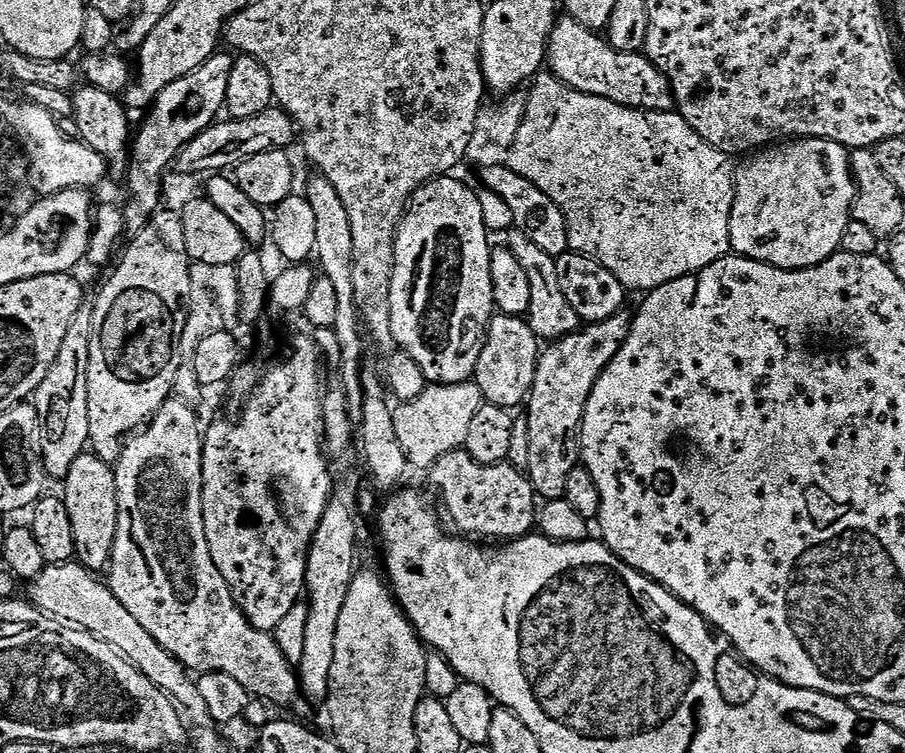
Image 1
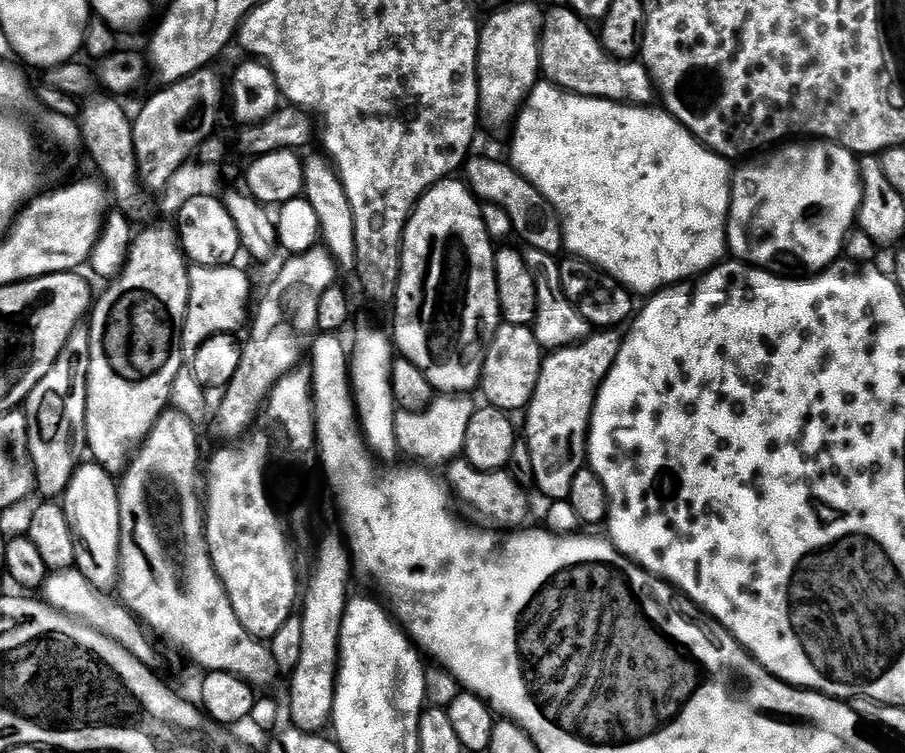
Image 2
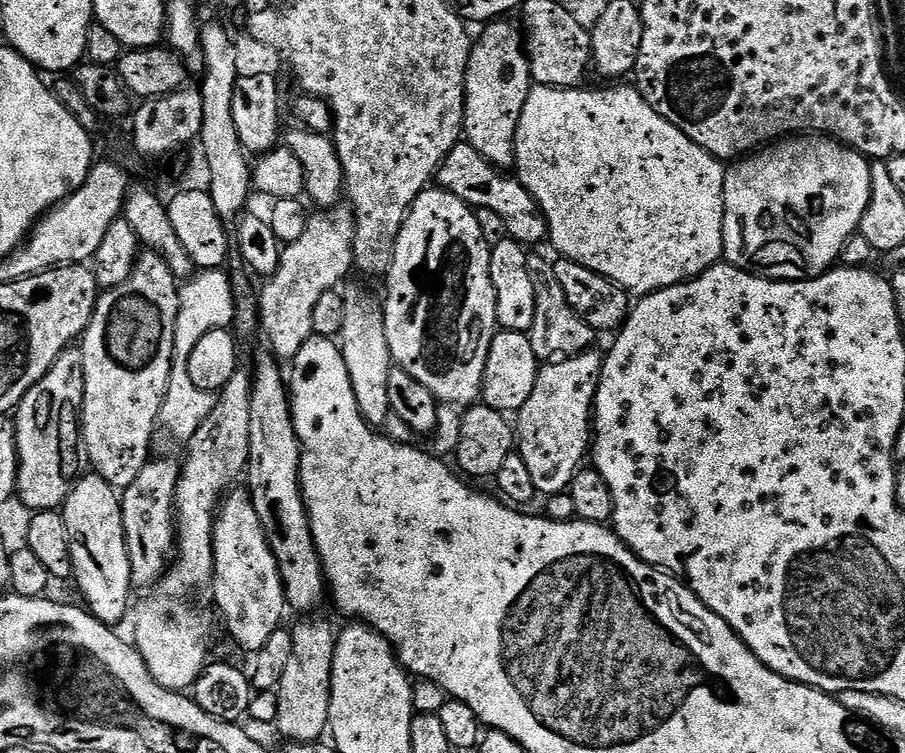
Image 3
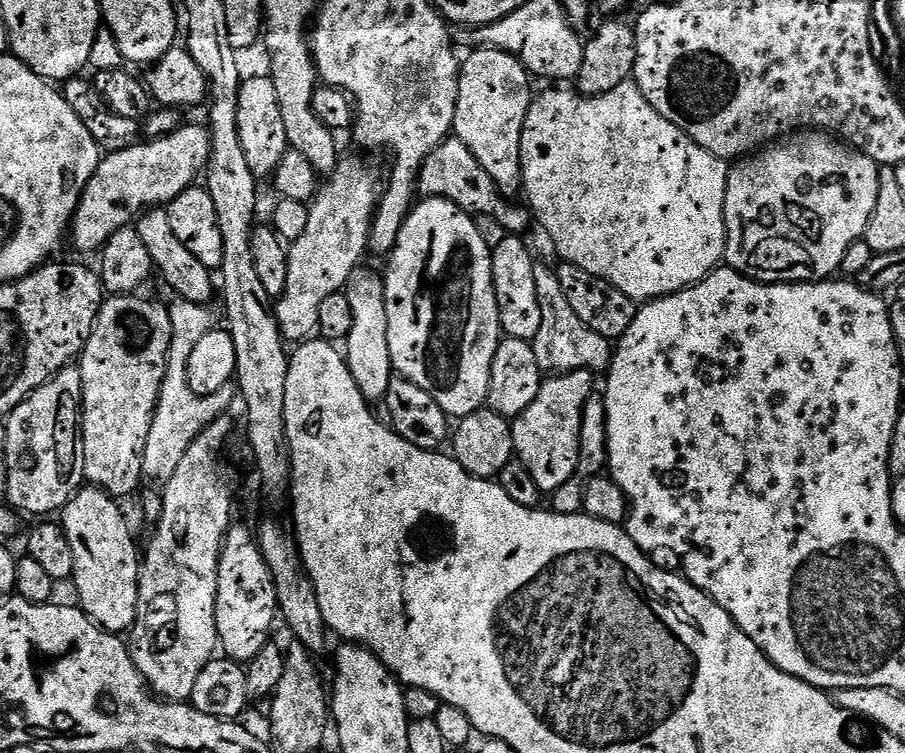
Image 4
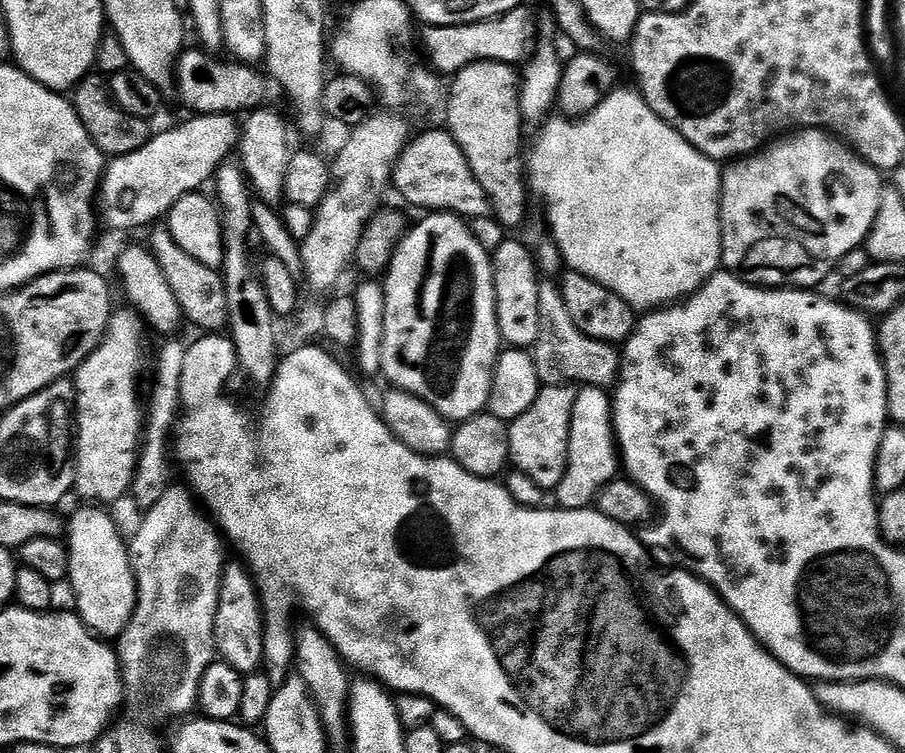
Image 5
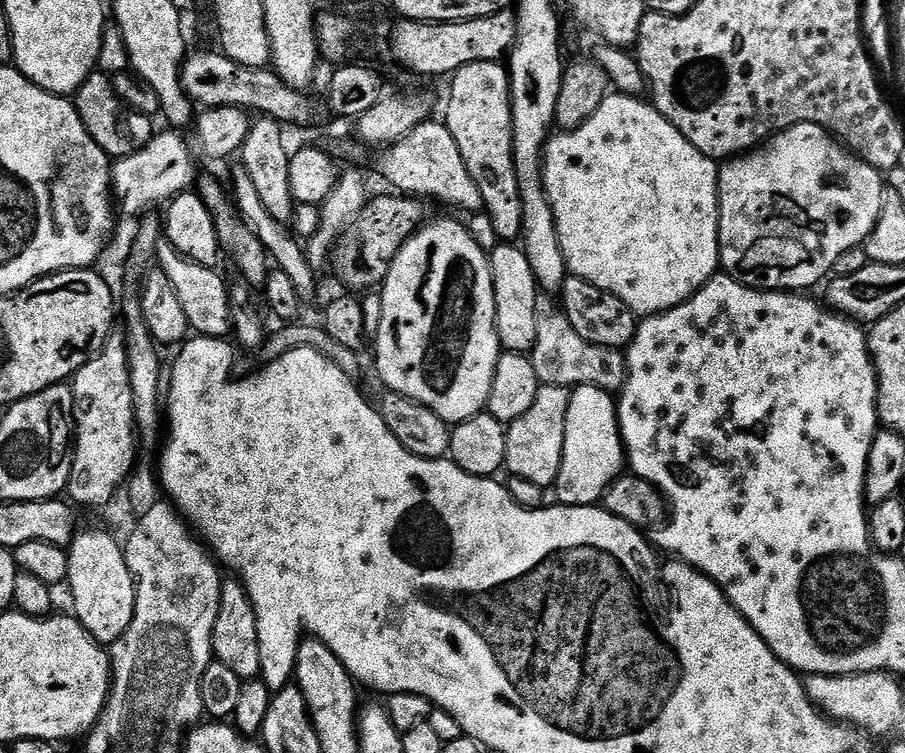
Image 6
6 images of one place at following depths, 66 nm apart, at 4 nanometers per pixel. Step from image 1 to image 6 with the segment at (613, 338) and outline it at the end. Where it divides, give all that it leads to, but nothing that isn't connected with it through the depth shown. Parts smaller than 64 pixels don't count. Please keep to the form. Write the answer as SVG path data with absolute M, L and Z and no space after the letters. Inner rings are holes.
M543 385L534 398L534 406L522 414L522 418L507 425L506 458L504 468L512 471L517 480L534 482L548 490L553 487L562 466L564 443L566 442L566 416L570 410L572 393L562 386Z

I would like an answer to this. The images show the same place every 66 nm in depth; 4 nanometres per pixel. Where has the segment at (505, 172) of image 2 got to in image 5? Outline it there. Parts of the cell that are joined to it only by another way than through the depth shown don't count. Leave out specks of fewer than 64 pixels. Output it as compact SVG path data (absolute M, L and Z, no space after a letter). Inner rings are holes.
M426 132L404 145L404 153L396 162L394 188L397 188L416 208L428 208L433 213L450 212L461 218L473 216L491 216L494 209L486 190L478 182L466 154L458 146L452 133Z

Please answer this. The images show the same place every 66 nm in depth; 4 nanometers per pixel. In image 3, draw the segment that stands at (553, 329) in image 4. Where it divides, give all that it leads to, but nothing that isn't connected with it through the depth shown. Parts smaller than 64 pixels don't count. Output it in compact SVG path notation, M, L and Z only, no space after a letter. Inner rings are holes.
M529 255L530 278L534 282L534 294L538 302L538 310L534 310L534 326L526 333L530 338L530 346L534 346L534 354L541 362L555 362L558 360L569 360L580 352L589 351L592 344L598 340L598 333L566 302L566 294L562 294L562 286L558 282L558 274L552 269L553 261L544 256Z

